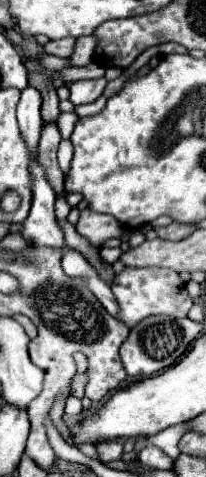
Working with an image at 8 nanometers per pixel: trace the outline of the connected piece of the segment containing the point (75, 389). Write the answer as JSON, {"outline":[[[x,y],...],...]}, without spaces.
{"outline":[[[76,374],[70,382],[70,394],[76,398],[84,396],[84,382],[86,382],[86,374]]]}

